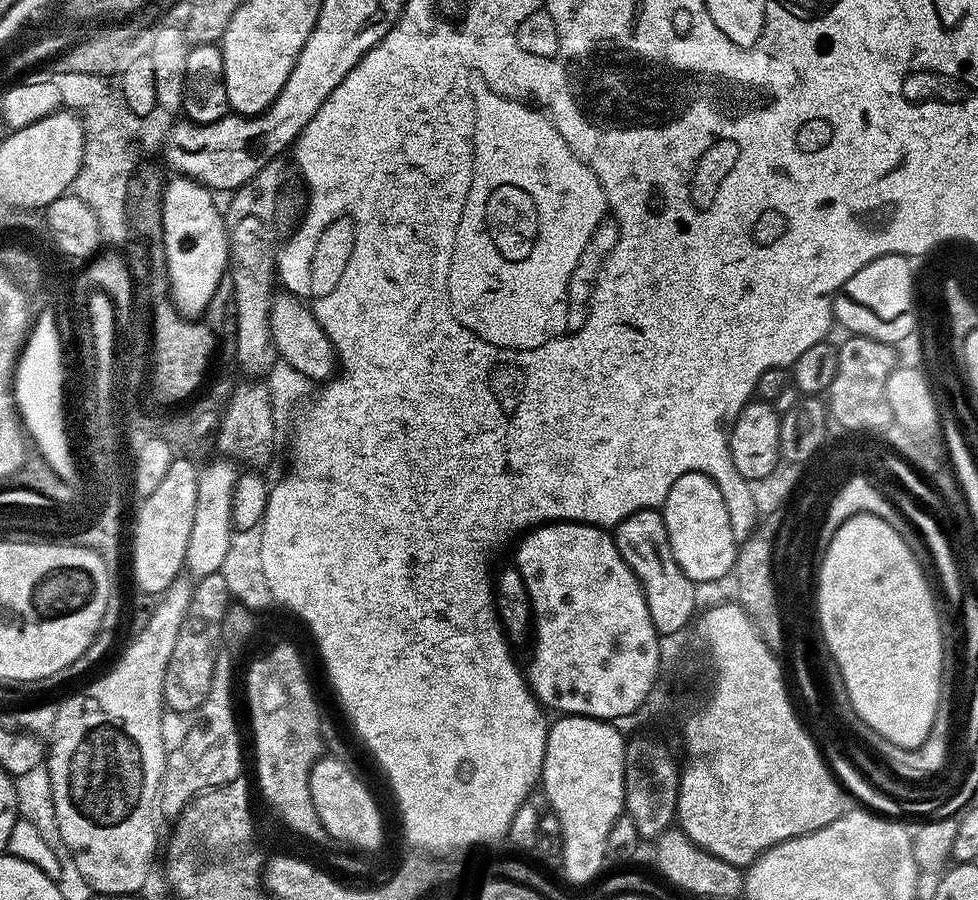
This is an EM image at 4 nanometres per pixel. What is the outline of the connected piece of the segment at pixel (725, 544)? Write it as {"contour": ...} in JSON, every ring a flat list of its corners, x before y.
{"contour":[[689,470,670,486,662,505,666,534,670,538,670,550,678,566,697,585,704,586,711,580,720,580,733,571,738,541,730,526,730,514,726,514,726,502,722,490,703,470]]}

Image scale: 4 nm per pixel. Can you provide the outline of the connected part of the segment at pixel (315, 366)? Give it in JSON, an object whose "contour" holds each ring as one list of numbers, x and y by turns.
{"contour":[[287,290,279,291,272,300,269,316,272,343,279,357,287,360,293,368,313,382,327,382,337,375,336,348,305,301]]}

